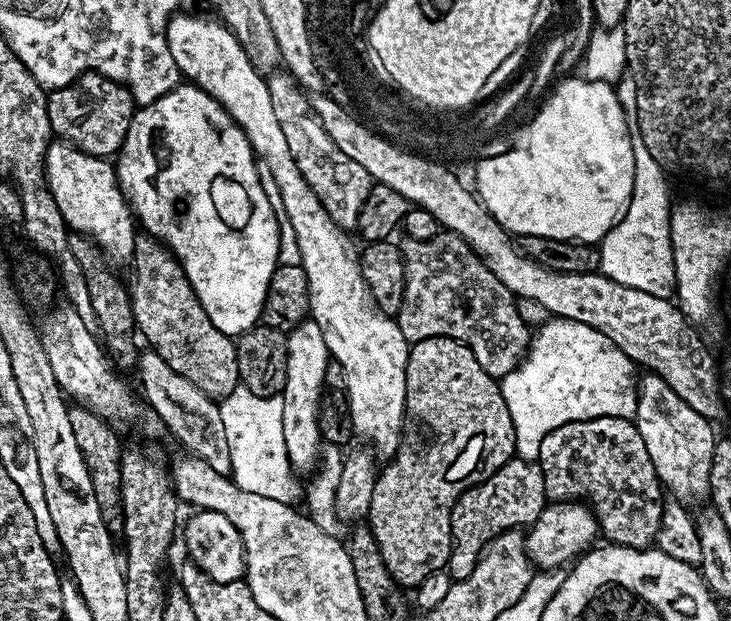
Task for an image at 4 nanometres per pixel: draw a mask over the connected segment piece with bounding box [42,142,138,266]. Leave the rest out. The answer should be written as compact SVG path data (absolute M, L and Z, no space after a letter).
M52 142L43 157L42 172L65 225L73 233L94 241L113 265L131 265L136 255L138 224L124 199L113 161L86 154L67 142Z

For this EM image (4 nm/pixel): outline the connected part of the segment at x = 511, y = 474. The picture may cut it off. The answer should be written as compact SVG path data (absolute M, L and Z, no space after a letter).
M513 458L505 462L489 480L468 488L452 511L452 553L446 571L453 581L470 578L474 566L492 539L504 532L524 530L546 507L544 475L539 463Z

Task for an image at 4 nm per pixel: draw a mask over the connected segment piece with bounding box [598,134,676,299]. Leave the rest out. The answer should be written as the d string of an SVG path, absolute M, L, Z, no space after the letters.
M638 134L633 135L634 146L634 190L626 214L600 241L598 268L606 277L656 296L671 299L675 295L676 270L672 242L670 240L670 218L672 201L666 184L666 172L654 161L650 150Z

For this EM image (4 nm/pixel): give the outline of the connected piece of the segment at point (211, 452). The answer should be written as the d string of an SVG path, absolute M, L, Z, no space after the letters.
M145 349L137 357L136 374L140 378L143 399L156 418L186 448L191 455L199 457L223 476L231 475L230 446L219 403L212 400L188 378L170 369L169 364L152 349Z

